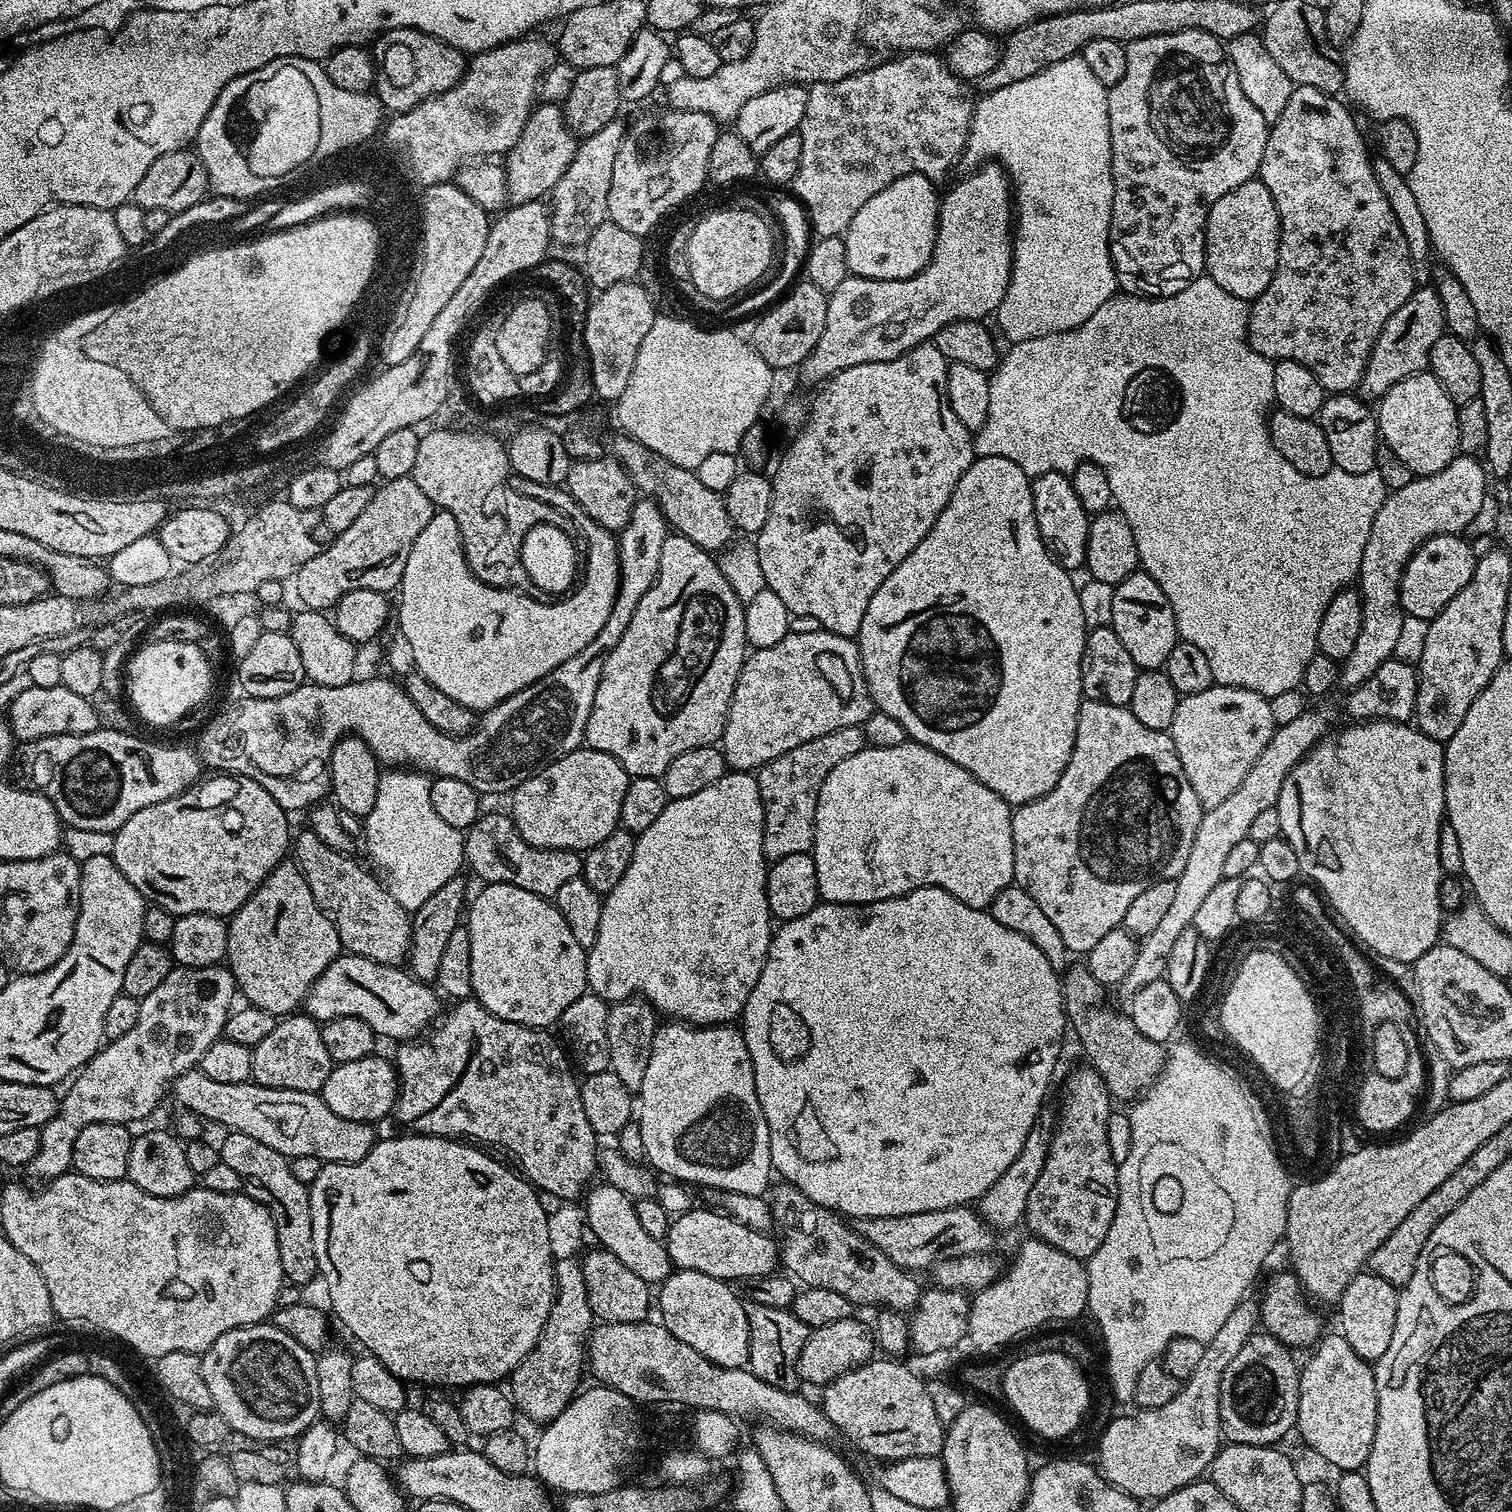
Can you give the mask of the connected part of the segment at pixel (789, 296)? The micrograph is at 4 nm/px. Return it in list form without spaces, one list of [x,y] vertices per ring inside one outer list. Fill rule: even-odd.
[[[807,282],[793,283],[792,287],[759,317],[752,328],[750,343],[761,358],[773,370],[795,369],[818,346],[822,330],[826,326],[828,293]]]

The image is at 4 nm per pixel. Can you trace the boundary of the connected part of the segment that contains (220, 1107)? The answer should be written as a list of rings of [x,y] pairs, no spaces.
[[[199,1067],[177,1078],[172,1083],[170,1096],[181,1104],[181,1109],[194,1113],[201,1121],[213,1120],[228,1132],[250,1134],[250,1138],[289,1158],[316,1156],[324,1164],[357,1164],[370,1154],[378,1139],[372,1124],[338,1118],[326,1106],[323,1095],[278,1090],[255,1082],[214,1082]]]

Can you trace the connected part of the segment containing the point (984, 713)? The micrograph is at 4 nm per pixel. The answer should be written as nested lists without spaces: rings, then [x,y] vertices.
[[[979,457],[973,459],[972,465],[958,478],[950,502],[938,514],[930,534],[910,550],[910,554],[899,566],[874,590],[870,606],[866,606],[866,618],[858,633],[860,661],[864,677],[868,683],[868,693],[877,709],[902,725],[905,737],[915,743],[926,746],[962,766],[982,786],[994,790],[1009,806],[1029,804],[1054,790],[1076,741],[1078,714],[1084,691],[1082,690],[1082,654],[1086,646],[1090,623],[1084,617],[1084,604],[1080,601],[1080,592],[1071,580],[1069,569],[1064,568],[1048,552],[1042,542],[1038,522],[1034,518],[1034,498],[1032,497],[1032,480],[1009,458]]]

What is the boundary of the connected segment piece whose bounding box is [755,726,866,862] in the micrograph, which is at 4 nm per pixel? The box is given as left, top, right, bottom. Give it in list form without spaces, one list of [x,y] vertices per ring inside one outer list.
[[[846,726],[842,730],[822,734],[822,738],[802,742],[802,746],[794,746],[794,750],[786,750],[786,754],[774,758],[758,769],[755,777],[764,807],[762,850],[765,860],[771,862],[787,858],[790,854],[811,853],[818,790],[822,790],[822,782],[826,782],[826,774],[830,774],[830,770],[834,770],[838,762],[851,758],[852,755],[858,754],[858,750],[865,747],[863,727]]]

